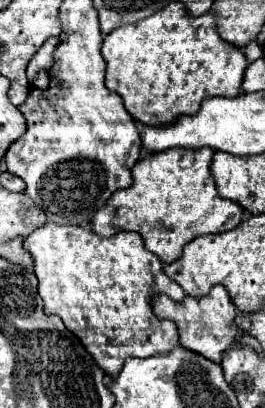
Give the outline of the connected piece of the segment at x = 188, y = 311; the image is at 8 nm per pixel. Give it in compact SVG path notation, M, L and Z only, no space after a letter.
M218 284L212 286L210 294L202 296L202 298L184 296L184 300L180 304L176 304L176 300L170 300L170 296L156 294L152 298L152 308L154 308L154 314L158 318L170 318L170 320L176 322L178 334L180 334L180 344L184 348L198 352L198 354L206 356L208 360L214 360L214 362L220 362L222 352L226 352L242 336L242 330L234 322L238 308L230 300L226 288L218 286Z

